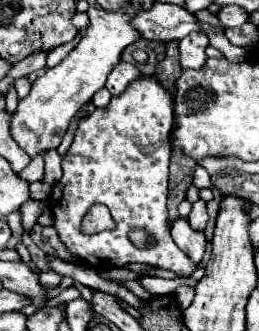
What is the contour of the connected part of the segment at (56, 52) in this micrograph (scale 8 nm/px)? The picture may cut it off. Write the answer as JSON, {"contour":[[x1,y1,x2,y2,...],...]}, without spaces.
{"contour":[[80,31,70,43,64,43,64,45,60,45,60,47,56,47,56,49,52,49,50,53,48,53,48,61,46,61,46,67,54,67,54,65,58,65,78,43,80,43,80,39,84,37,84,31]]}

